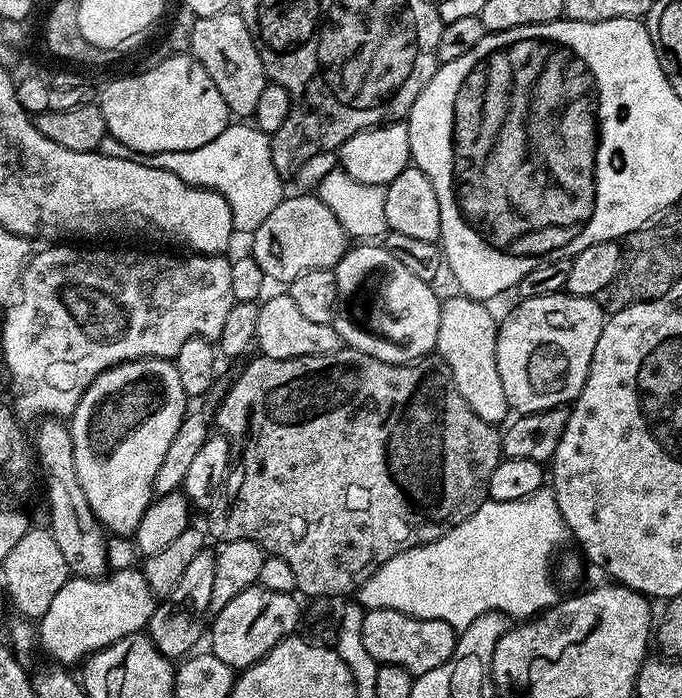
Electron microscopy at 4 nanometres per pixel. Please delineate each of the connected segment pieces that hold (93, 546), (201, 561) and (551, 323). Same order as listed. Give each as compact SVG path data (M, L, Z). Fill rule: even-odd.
M44 418L39 424L34 456L39 467L40 464L44 467L44 488L48 491L46 527L52 533L58 550L62 550L62 558L66 558L66 566L73 577L101 579L109 571L108 548L104 545L106 529L92 512L90 502L86 502L86 494L82 494L82 486L74 470L74 450L69 425L60 418Z
M205 550L194 554L194 559L186 565L186 571L178 577L174 590L157 603L152 617L148 620L146 634L152 639L156 649L169 658L184 658L197 647L200 635L205 635L206 621L210 613L210 594L214 594L214 570L216 552Z
M530 296L505 320L499 321L496 329L496 361L498 375L502 378L502 390L506 390L508 407L513 413L541 412L568 406L579 396L588 377L590 362L594 358L594 346L604 329L606 312L600 309L600 300L590 296Z

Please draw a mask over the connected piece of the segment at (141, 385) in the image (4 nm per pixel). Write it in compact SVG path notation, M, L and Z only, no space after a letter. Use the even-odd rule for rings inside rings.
M140 376L132 382L124 382L120 388L104 394L92 410L86 414L84 424L84 444L88 456L110 456L116 448L120 448L130 436L134 438L134 432L142 430L144 424L148 424L150 418L162 412L162 408L168 402L168 382L162 380L162 376Z

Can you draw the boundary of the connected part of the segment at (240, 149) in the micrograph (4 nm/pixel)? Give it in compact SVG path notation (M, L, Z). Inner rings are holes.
M232 122L222 130L222 134L218 134L218 138L214 138L214 142L206 142L206 146L198 146L198 150L135 152L130 150L130 146L122 146L122 142L106 135L98 151L106 158L126 158L126 162L142 162L142 166L166 170L182 178L182 182L222 194L230 206L233 229L237 233L251 234L259 224L266 222L274 206L278 206L286 195L285 181L278 170L274 170L274 158L270 158L271 149L269 133L261 132L248 122Z

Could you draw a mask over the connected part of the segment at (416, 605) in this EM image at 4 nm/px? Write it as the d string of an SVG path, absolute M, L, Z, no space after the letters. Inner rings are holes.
M551 487L540 488L524 500L514 502L487 499L466 522L454 526L442 538L399 552L393 560L381 564L360 588L358 600L368 610L389 608L423 620L444 620L457 630L470 626L474 618L487 612L502 612L509 618L532 618L557 603L558 595L548 571L554 568L552 552L561 551L564 536L566 540L564 519Z

